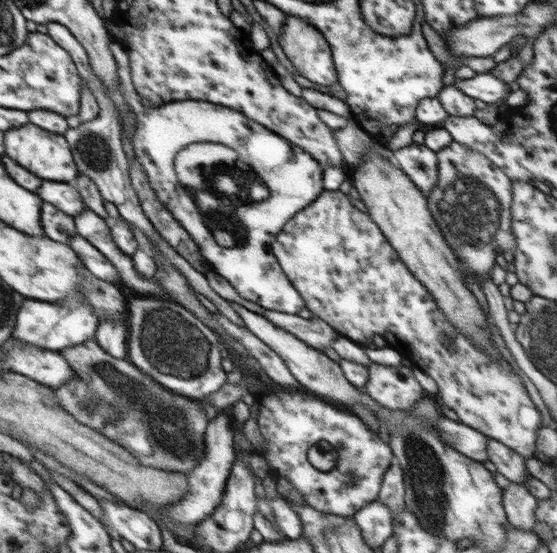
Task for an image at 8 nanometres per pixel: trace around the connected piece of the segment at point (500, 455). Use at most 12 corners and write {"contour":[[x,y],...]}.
{"contour":[[493,438],[488,461],[510,482],[526,485],[526,459]]}

